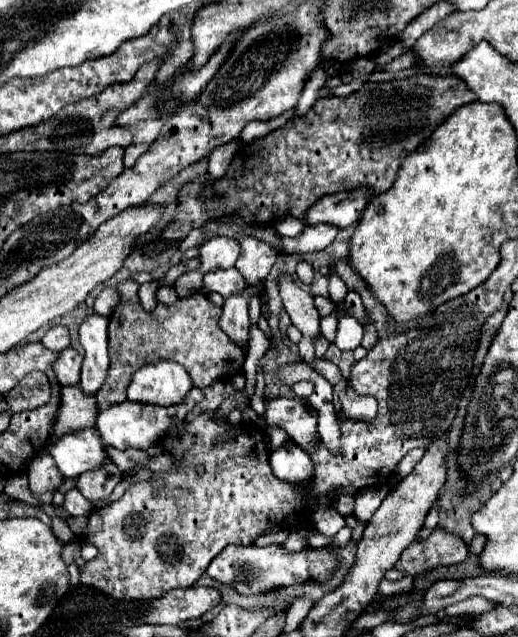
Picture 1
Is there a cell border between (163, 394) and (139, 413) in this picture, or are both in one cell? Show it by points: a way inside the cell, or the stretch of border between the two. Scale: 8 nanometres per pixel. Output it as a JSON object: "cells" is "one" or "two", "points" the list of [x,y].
{"cells":"two","points":[[128,399],[130,401],[140,402],[142,404],[146,403],[148,405],[159,405],[161,407],[174,406],[178,402],[180,404],[182,403]]}

